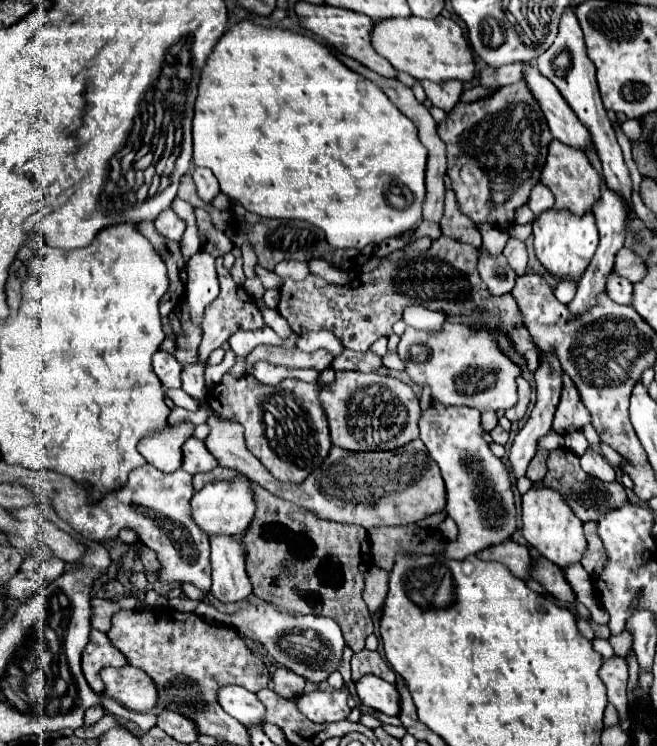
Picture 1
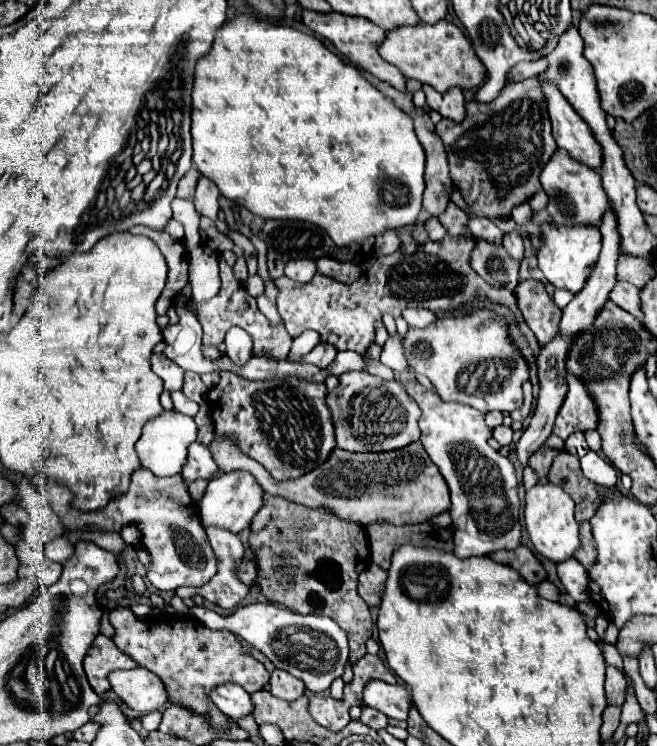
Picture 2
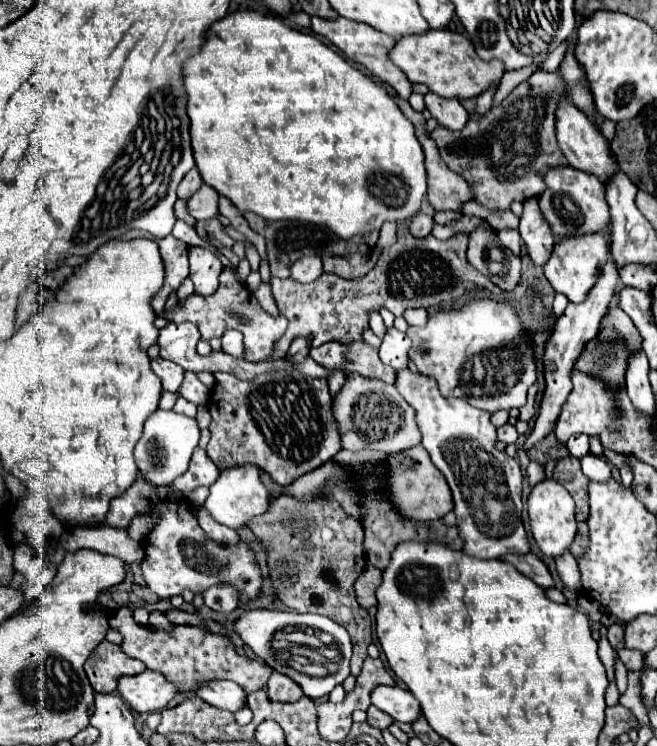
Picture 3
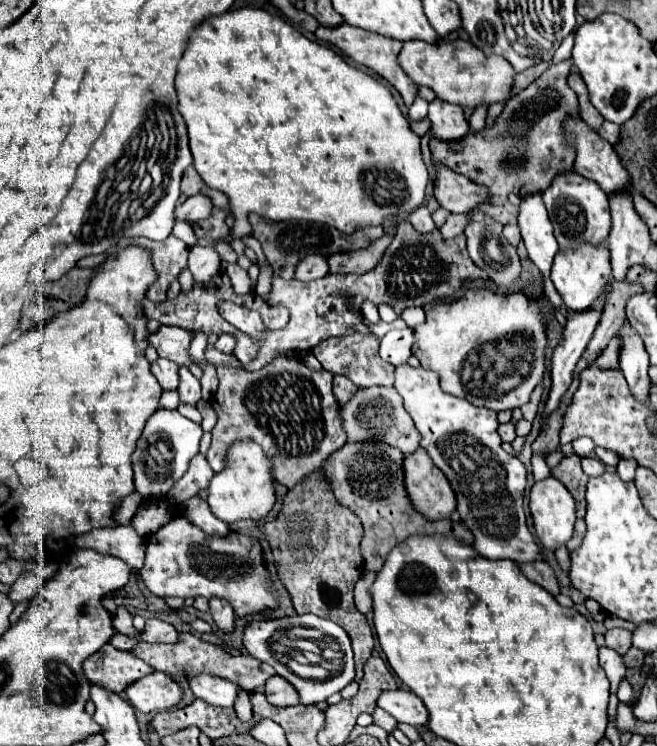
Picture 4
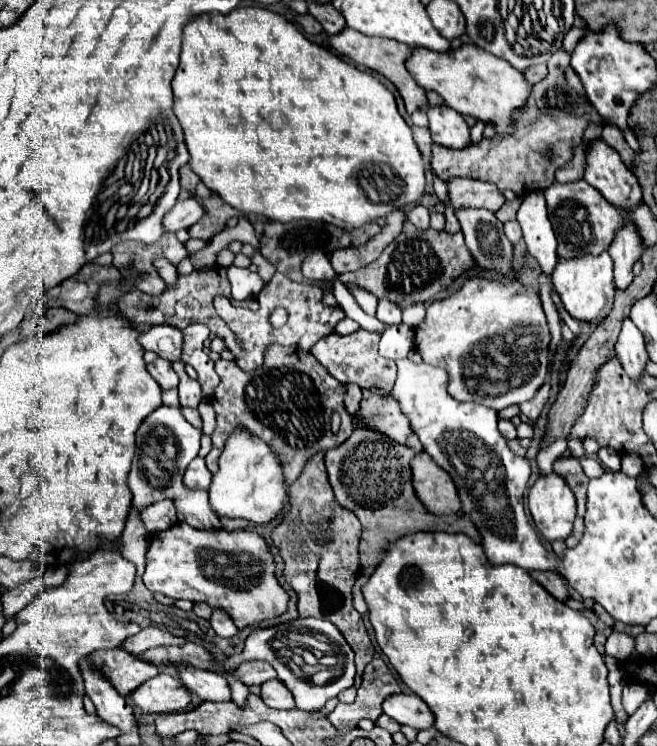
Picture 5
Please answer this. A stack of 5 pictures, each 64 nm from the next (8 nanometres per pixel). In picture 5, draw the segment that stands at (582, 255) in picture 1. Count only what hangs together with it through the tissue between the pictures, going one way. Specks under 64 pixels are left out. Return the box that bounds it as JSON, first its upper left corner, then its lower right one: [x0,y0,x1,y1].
[552,252,614,328]

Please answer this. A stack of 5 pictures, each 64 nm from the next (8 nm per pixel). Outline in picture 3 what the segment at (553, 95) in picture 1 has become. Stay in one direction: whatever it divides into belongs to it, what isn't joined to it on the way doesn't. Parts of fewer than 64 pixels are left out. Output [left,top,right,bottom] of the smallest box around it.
[556,98,616,182]

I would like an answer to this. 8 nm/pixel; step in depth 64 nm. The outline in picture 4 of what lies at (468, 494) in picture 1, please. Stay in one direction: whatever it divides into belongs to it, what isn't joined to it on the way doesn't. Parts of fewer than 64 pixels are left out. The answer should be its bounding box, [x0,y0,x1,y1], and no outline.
[394,364,542,560]

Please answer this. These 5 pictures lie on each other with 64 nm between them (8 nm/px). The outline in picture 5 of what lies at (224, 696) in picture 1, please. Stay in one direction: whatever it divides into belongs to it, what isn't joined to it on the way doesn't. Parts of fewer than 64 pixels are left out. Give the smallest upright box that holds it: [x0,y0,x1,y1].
[180,668,232,702]

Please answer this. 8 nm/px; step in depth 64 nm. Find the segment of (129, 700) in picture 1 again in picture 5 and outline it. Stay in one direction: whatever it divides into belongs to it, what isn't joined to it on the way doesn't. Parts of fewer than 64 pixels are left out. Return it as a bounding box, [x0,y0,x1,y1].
[130,672,190,714]

